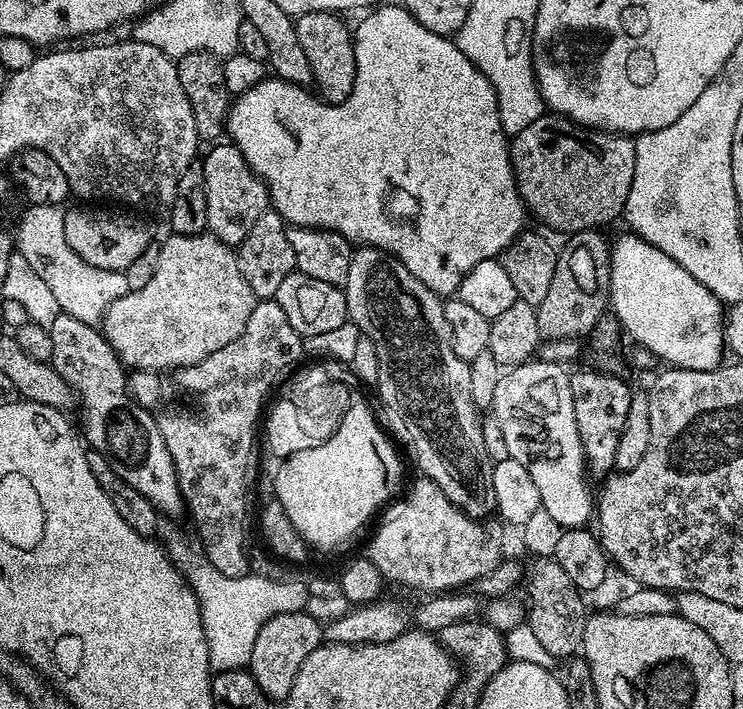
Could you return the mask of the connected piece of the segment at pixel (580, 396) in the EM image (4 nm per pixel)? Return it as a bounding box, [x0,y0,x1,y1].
[570,372,633,478]

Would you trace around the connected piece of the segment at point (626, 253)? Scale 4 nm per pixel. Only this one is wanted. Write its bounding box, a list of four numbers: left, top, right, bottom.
[608,234,726,370]

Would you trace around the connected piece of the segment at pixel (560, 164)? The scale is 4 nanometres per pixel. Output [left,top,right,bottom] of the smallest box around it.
[508,114,636,234]

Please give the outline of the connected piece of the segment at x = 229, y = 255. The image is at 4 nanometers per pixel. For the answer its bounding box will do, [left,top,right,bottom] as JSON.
[104,231,257,370]

